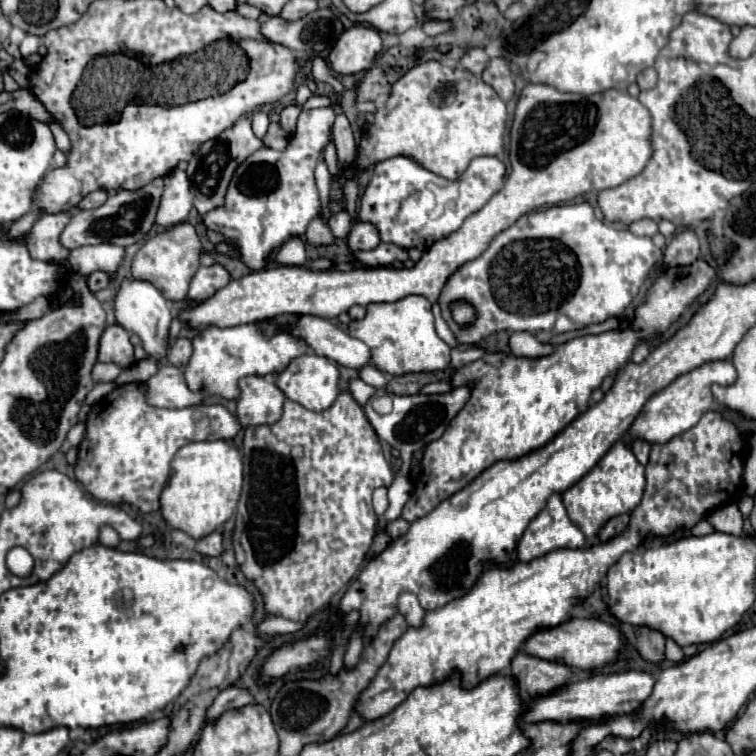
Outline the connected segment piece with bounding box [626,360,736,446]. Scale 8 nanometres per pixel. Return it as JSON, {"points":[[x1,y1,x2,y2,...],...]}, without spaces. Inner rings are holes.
{"points":[[718,360,718,362,708,362,702,364,700,368,682,374,680,378,676,378,670,386,666,386,664,390,656,392,642,408,642,412,636,416,636,420,632,422,630,430,626,432,626,444,630,446,632,440,640,438,646,440,650,444,666,444,668,440,672,440,674,436,686,432,688,428,692,428,702,414,706,414,712,404,712,384,720,384,720,386,730,386,736,380,736,370,732,366,730,360]]}

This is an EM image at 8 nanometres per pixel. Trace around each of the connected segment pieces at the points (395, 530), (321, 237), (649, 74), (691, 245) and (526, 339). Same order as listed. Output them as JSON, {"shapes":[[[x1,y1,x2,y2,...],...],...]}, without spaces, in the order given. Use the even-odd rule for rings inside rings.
{"shapes":[[[398,518,388,524,388,534,390,534,390,538,400,538,402,534,406,534,408,528,410,528,410,524,404,518]],[[314,218,310,222,310,226,306,228,306,240,312,242,312,244,330,244,332,242,332,232,328,226,322,224,320,218]],[[646,68,646,70,642,70,640,74,638,74,638,86,640,86,640,90,650,90,650,88,654,88,656,86,656,70,654,68]],[[684,230,674,234,674,238,664,248,664,264,666,266,688,266,696,262,700,254,700,242,694,230]],[[514,332,510,334,510,350,514,356,522,358,538,358,552,352,552,346,538,342,530,332]]]}

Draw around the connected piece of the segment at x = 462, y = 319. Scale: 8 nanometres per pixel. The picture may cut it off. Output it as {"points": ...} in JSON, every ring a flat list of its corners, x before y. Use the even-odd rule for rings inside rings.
{"points":[[454,302,454,306,450,306,450,312,454,314,456,324,460,326,474,324,474,306,470,306,470,302]]}

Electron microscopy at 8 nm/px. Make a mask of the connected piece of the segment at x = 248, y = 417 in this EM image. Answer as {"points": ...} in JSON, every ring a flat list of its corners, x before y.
{"points":[[242,378,238,388,240,396,236,400,236,418,244,428,274,424,282,416,282,404,286,398,270,378]]}

